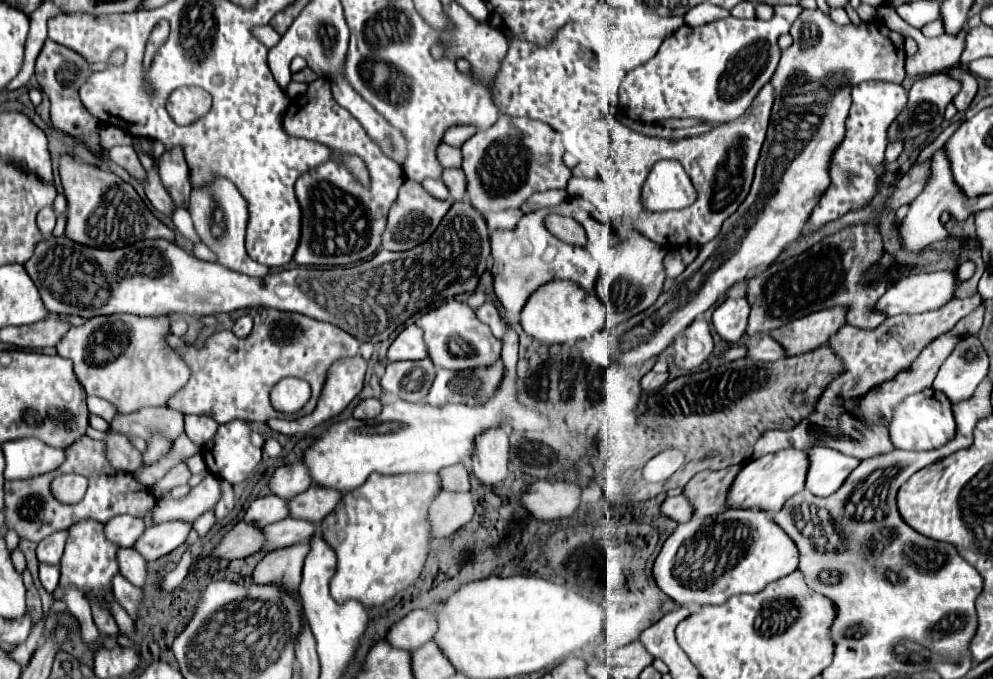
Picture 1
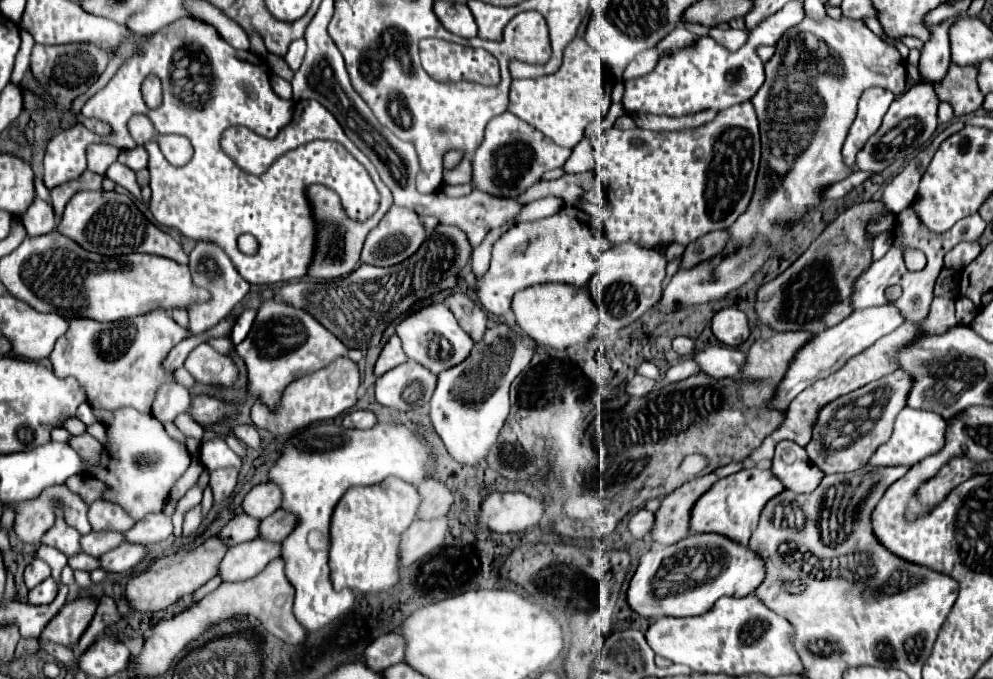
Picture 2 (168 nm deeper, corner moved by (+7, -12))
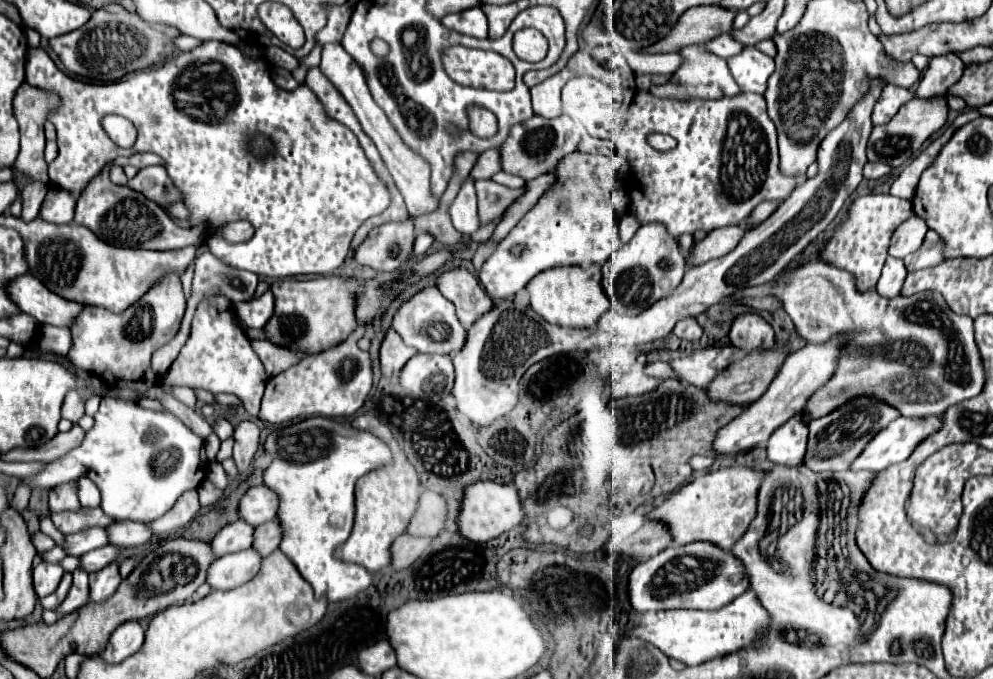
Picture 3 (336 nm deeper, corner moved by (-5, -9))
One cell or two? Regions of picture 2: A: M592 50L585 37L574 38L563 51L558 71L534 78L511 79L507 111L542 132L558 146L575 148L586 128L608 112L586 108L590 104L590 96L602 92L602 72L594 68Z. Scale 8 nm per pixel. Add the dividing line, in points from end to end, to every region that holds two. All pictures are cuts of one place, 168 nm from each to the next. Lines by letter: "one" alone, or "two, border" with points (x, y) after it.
A: one

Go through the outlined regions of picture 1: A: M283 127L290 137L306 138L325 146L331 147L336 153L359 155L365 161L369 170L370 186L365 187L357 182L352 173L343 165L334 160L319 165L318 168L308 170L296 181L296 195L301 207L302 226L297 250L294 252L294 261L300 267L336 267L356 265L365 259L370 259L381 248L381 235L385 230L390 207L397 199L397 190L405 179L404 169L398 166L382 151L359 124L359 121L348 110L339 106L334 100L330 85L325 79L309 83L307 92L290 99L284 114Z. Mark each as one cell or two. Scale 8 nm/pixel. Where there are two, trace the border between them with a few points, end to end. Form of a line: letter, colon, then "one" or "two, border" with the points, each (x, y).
A: one

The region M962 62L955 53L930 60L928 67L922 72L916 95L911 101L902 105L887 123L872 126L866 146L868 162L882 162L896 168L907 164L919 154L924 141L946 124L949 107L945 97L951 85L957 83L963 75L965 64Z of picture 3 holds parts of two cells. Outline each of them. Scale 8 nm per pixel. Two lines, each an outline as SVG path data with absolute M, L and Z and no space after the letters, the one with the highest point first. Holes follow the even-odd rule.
M955 53L933 57L922 72L916 91L919 100L945 99L949 88L963 75L965 64Z
M914 96L907 101L890 121L883 125L873 125L866 146L868 162L882 162L893 168L907 164L919 152L924 141L945 126L949 107L945 99L919 100Z

